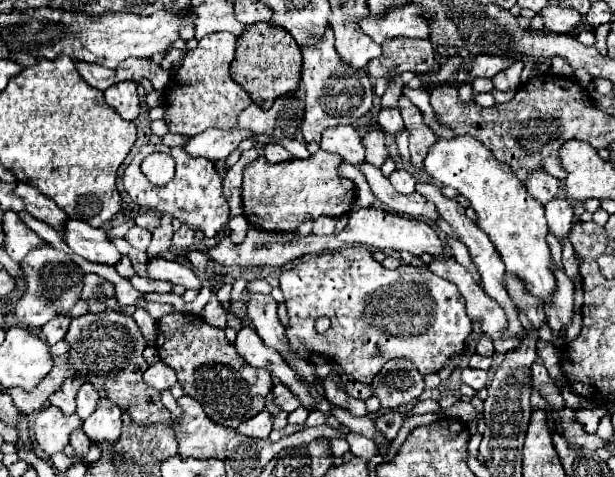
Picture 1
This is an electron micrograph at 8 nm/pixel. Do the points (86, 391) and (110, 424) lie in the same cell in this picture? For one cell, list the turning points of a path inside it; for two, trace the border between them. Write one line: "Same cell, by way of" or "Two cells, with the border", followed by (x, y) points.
Two cells, with the border (83, 421), (86, 420), (86, 418), (88, 418), (88, 416), (90, 416), (90, 414), (94, 412), (94, 410), (96, 410), (98, 400), (101, 397)

